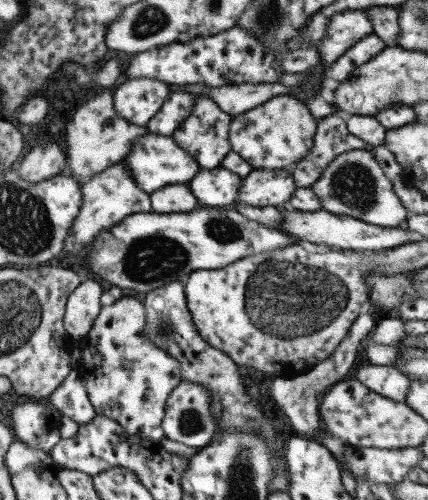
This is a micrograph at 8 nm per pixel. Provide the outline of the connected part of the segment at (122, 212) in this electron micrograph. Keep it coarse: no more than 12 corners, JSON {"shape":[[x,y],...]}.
{"shape":[[123,160],[81,187],[82,208],[62,251],[88,255],[96,236],[133,213],[150,194]]}

